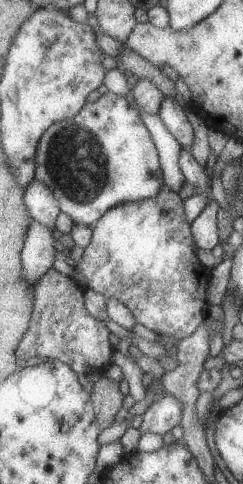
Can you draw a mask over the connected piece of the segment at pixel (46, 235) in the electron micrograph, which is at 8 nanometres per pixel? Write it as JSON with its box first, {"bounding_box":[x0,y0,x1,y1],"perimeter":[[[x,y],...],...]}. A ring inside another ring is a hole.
{"bounding_box":[20,220,55,286],"perimeter":[[[33,220],[28,224],[20,260],[21,276],[29,286],[34,286],[35,280],[49,270],[55,260],[55,239],[51,231]]]}

